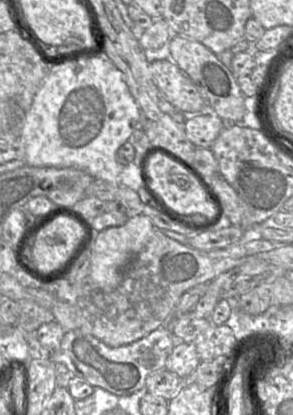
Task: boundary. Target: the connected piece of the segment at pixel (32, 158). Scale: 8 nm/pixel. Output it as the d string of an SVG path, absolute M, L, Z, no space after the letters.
M103 55L83 57L53 66L34 96L27 111L19 141L23 146L23 161L31 167L76 168L103 180L119 190L120 200L126 206L128 218L142 214L144 203L139 193L121 184L124 165L117 160L118 149L131 134L141 128L141 113L119 69Z

